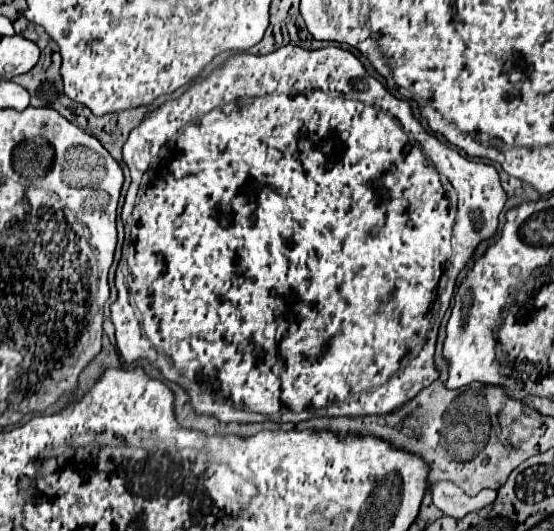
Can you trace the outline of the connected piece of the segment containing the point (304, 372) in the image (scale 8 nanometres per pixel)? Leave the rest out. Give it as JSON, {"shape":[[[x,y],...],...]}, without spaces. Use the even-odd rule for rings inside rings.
{"shape":[[[289,44],[289,46],[283,46],[275,52],[269,52],[265,56],[251,56],[251,54],[231,56],[219,68],[215,68],[207,78],[193,82],[193,86],[189,86],[179,98],[167,100],[157,110],[149,112],[131,130],[127,142],[123,144],[123,162],[129,166],[131,184],[135,184],[131,188],[137,189],[137,204],[133,204],[133,212],[122,213],[122,219],[125,223],[125,242],[123,242],[123,258],[121,258],[121,264],[115,272],[117,300],[111,304],[111,322],[115,326],[119,352],[127,364],[135,364],[137,360],[143,360],[143,358],[151,360],[151,366],[161,370],[161,374],[167,380],[171,380],[171,382],[175,382],[187,390],[187,394],[191,396],[191,404],[193,404],[193,408],[197,408],[199,414],[217,416],[219,422],[261,422],[263,418],[269,418],[277,424],[281,424],[281,422],[295,422],[297,424],[297,422],[309,420],[313,416],[371,416],[371,414],[387,414],[387,412],[403,406],[405,402],[413,400],[423,388],[431,386],[439,376],[435,370],[435,364],[433,364],[435,340],[437,340],[437,330],[439,330],[441,318],[443,318],[445,310],[449,308],[449,300],[453,296],[455,278],[463,270],[465,262],[471,258],[477,244],[495,234],[495,230],[499,226],[499,214],[501,214],[505,200],[507,200],[507,196],[501,188],[501,182],[499,182],[499,174],[491,164],[463,158],[459,150],[451,148],[449,144],[441,142],[435,134],[427,132],[421,126],[421,122],[413,116],[409,102],[395,98],[379,80],[375,80],[365,70],[363,62],[357,56],[353,56],[349,50],[343,50],[339,46],[329,46],[329,48],[321,48],[321,50],[303,50],[299,46]],[[431,314],[437,314],[437,326],[433,330],[435,338],[427,338],[427,332],[431,330],[431,324],[433,324]]]}

